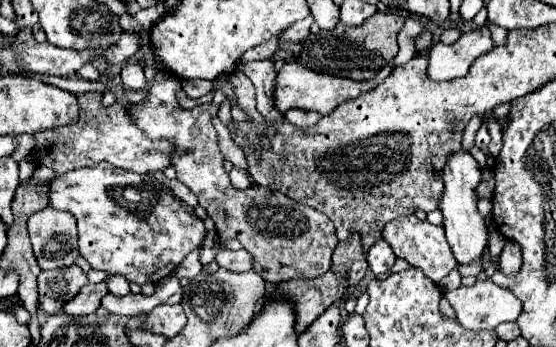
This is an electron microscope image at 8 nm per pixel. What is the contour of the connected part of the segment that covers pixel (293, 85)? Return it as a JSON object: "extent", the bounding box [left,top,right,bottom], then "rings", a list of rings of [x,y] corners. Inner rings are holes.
{"extent":[274,63,392,115],"rings":[[[284,63],[282,69],[278,71],[278,77],[274,81],[274,105],[280,113],[286,113],[288,109],[308,109],[308,111],[318,111],[322,115],[332,113],[338,105],[342,105],[344,101],[356,99],[358,95],[372,91],[374,87],[378,87],[392,71],[392,63],[388,63],[374,79],[370,81],[352,81],[352,79],[344,79],[344,77],[332,77],[332,75],[324,75],[324,73],[316,73],[310,71],[308,67],[300,65],[300,63]]]}

